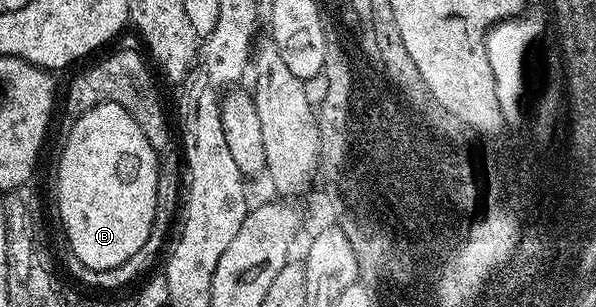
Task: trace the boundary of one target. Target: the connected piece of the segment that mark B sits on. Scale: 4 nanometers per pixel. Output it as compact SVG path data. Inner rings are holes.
M118 104L95 106L95 110L87 110L87 114L72 121L71 127L57 164L57 212L61 215L61 228L69 239L72 259L96 272L111 270L127 262L147 242L147 234L151 234L157 201L157 155L135 118Z

